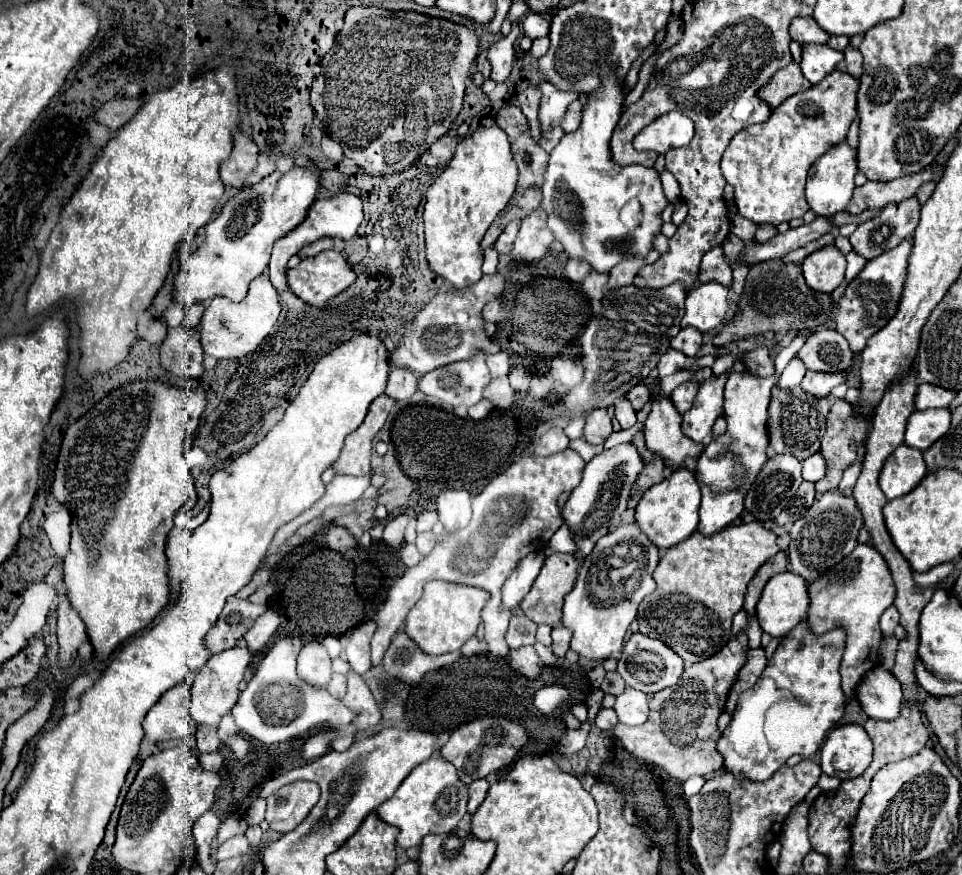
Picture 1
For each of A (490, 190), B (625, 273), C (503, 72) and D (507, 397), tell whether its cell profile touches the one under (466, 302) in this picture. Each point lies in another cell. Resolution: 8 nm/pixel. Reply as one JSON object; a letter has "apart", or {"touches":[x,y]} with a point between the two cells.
{"A":{"touches":[470,285]},"B":"apart","C":"apart","D":"apart"}

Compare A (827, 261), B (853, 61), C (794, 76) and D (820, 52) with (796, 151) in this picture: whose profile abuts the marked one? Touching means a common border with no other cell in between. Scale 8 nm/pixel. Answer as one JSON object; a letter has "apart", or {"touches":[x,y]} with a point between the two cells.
{"A":"apart","B":{"touches":[848,73]},"C":{"touches":[793,95]},"D":{"touches":[825,76]}}

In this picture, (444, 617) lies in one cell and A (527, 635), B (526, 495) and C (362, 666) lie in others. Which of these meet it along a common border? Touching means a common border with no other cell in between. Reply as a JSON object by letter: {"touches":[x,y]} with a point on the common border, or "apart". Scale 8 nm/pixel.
{"A":"apart","B":{"touches":[454,582]},"C":"apart"}

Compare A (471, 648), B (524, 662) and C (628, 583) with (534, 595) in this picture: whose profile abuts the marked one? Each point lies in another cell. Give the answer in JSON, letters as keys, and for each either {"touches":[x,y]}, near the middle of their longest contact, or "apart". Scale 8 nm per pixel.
{"A":"apart","B":"apart","C":{"touches":[568,593]}}

